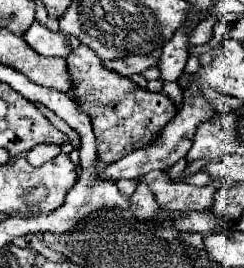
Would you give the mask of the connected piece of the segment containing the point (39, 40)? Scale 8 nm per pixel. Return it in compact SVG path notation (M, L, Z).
M34 22L22 38L40 56L62 56L62 58L66 58L74 48L78 48L82 44L82 42L78 42L78 36L52 32L50 28L42 26L40 22Z

